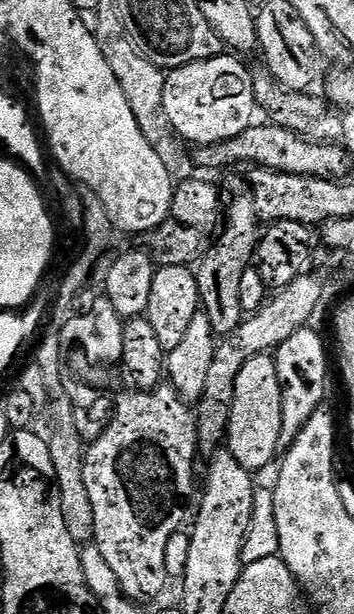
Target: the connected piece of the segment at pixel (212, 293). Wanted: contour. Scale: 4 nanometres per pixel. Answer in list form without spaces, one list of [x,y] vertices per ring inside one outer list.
[[[248,193],[235,195],[229,202],[229,219],[225,222],[225,231],[222,232],[217,247],[213,251],[210,249],[200,259],[201,267],[196,267],[200,309],[207,316],[214,334],[218,336],[229,334],[243,320],[243,311],[239,304],[239,284],[243,280],[243,272],[250,269],[259,246],[257,226],[259,227],[259,219],[252,197]]]

